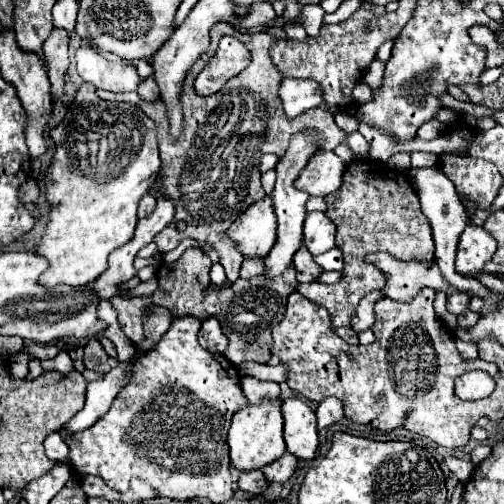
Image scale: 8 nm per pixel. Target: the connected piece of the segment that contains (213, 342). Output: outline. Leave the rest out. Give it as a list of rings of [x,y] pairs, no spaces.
[[[214,317],[208,319],[208,321],[202,321],[200,333],[198,333],[198,341],[210,353],[224,353],[224,349],[228,345],[228,339],[224,337],[224,333],[220,329],[220,323]]]

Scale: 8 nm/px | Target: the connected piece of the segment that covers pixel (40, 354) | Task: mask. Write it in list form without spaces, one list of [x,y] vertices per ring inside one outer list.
[[[28,345],[26,351],[36,359],[52,359],[58,355],[60,349],[56,345]]]

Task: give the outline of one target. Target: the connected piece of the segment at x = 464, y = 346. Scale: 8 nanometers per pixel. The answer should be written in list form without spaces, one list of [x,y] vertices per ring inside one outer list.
[[[456,339],[456,349],[460,353],[462,359],[476,359],[478,357],[478,349],[476,349],[476,343],[472,341],[462,341],[462,339]]]

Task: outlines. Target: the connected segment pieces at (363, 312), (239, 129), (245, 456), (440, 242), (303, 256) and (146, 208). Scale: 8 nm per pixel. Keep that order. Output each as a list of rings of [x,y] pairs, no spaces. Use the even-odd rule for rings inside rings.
[[[368,293],[368,297],[364,297],[356,309],[356,321],[352,319],[352,327],[356,331],[364,331],[368,327],[374,325],[374,305],[376,301],[384,297],[382,293]]]
[[[220,23],[212,27],[210,33],[210,49],[200,61],[188,71],[188,77],[184,81],[184,135],[176,141],[170,137],[169,119],[165,103],[158,99],[154,102],[142,101],[140,109],[152,117],[158,129],[158,141],[160,141],[160,157],[162,157],[162,177],[160,177],[160,189],[172,197],[176,205],[176,215],[172,225],[162,229],[154,243],[158,245],[160,253],[168,253],[178,247],[178,243],[184,237],[194,237],[200,241],[210,241],[214,249],[220,253],[220,263],[226,269],[226,277],[230,281],[238,279],[240,265],[244,261],[244,255],[238,251],[236,243],[226,233],[228,225],[252,203],[260,201],[264,197],[264,189],[260,185],[260,157],[264,153],[284,153],[288,147],[288,141],[292,133],[300,129],[320,129],[324,133],[324,149],[332,151],[334,147],[348,143],[348,147],[358,155],[368,155],[368,143],[366,139],[354,131],[346,135],[336,123],[330,111],[326,109],[310,109],[294,119],[288,119],[282,101],[278,97],[278,87],[284,79],[280,69],[272,63],[270,47],[276,43],[276,37],[262,31],[262,33],[240,33],[236,27],[228,23]],[[222,35],[232,35],[240,39],[248,51],[252,53],[252,63],[232,77],[224,89],[220,89],[214,95],[198,95],[194,91],[194,79],[204,69],[204,65],[212,59],[212,53],[218,49],[218,41]],[[178,221],[186,221],[188,227],[184,231],[176,229]]]
[[[262,399],[258,405],[246,405],[244,409],[236,411],[232,417],[232,425],[228,431],[228,445],[230,445],[230,459],[232,465],[238,469],[260,469],[266,463],[272,463],[282,457],[286,451],[286,443],[282,439],[282,401],[280,399]]]
[[[434,165],[434,167],[422,167],[422,169],[410,169],[408,173],[410,185],[416,191],[416,195],[420,197],[420,205],[422,205],[422,213],[426,215],[426,219],[432,225],[432,233],[434,233],[434,243],[436,243],[436,263],[440,265],[440,271],[444,273],[444,279],[456,287],[458,291],[464,291],[472,297],[480,297],[480,299],[490,299],[492,291],[484,285],[478,285],[478,281],[474,277],[464,277],[460,273],[456,273],[454,269],[454,257],[456,257],[456,245],[458,245],[458,237],[464,231],[464,225],[468,223],[468,215],[464,213],[464,205],[452,185],[452,181]]]
[[[304,245],[296,251],[294,265],[296,265],[296,277],[298,277],[298,281],[300,281],[300,283],[316,281],[316,279],[318,279],[318,275],[324,271],[320,265],[316,265],[316,263],[314,263],[312,253],[310,253]]]
[[[150,193],[144,195],[142,201],[140,201],[140,207],[138,207],[138,217],[140,217],[140,219],[148,217],[148,215],[154,211],[154,207],[156,207],[156,199],[154,199]]]

